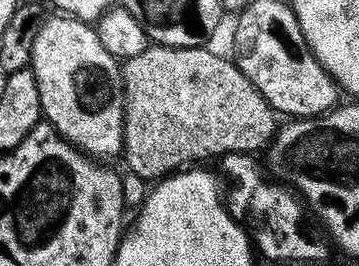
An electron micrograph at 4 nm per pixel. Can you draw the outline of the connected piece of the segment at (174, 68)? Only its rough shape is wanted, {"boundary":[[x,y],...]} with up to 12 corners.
{"boundary":[[208,46],[123,61],[122,160],[159,181],[267,149],[278,113]]}

